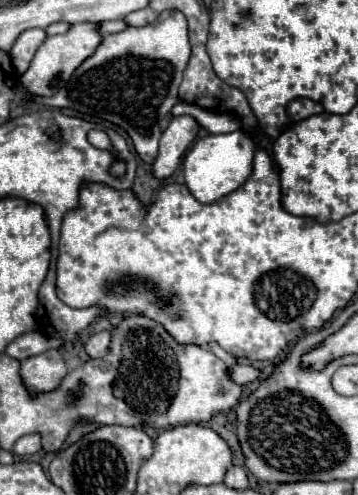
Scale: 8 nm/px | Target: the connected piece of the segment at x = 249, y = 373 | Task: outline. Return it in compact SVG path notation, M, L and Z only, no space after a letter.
M241 363L241 365L231 369L231 379L235 383L239 383L239 385L249 385L249 383L257 381L259 377L261 377L261 371L257 367L253 367L253 365L243 365Z

